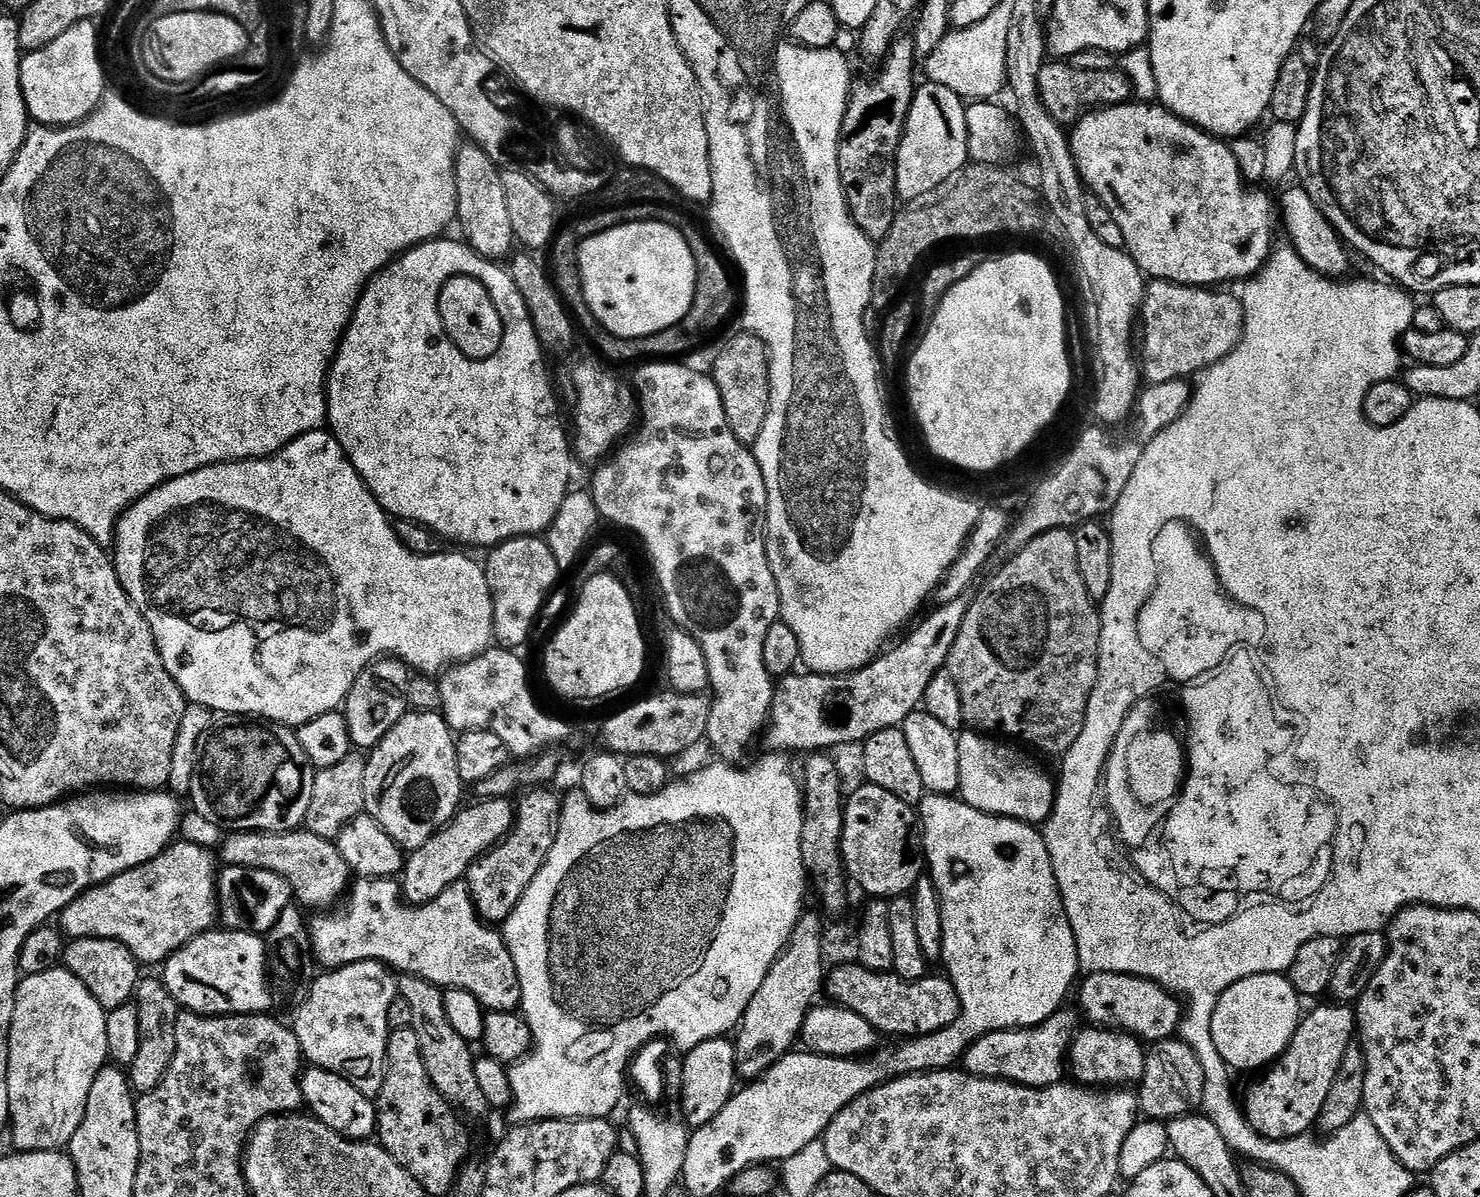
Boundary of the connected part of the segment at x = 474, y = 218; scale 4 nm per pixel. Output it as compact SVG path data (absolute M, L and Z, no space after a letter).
M461 143L456 152L456 220L464 227L463 239L469 248L493 262L511 257L517 243L514 225L510 222L510 206L506 206L506 190L502 168L482 146Z

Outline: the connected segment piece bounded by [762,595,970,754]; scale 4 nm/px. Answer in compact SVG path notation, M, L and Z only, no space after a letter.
M967 595L959 596L954 602L946 602L939 605L904 641L901 642L897 648L889 647L887 651L876 657L872 663L867 664L866 667L858 669L857 672L841 672L838 676L819 676L816 672L809 672L807 670L801 671L799 674L785 676L775 685L772 693L772 708L768 711L768 722L762 733L762 741L769 753L772 754L793 754L792 752L800 752L799 754L811 754L813 752L822 752L825 750L833 750L839 744L856 744L868 739L870 734L874 734L878 730L886 730L887 728L898 728L903 725L904 720L910 713L917 711L921 707L924 695L926 694L926 686L930 686L930 678L934 678L934 674L938 674L948 663L948 655L954 646L954 638L958 638L958 630L962 626L962 622L968 613L968 606L970 600Z

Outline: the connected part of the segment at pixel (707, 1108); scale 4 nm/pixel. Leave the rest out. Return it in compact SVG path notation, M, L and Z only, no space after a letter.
M728 1038L707 1040L687 1052L683 1057L683 1064L678 1108L689 1129L695 1130L704 1124L709 1124L737 1091L736 1045Z

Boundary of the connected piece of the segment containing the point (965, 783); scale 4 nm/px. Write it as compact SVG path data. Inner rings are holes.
M964 730L958 736L960 759L959 799L991 816L1005 816L1033 826L1049 820L1056 805L1057 781L1039 764L1027 756L1027 751L1001 742L975 730Z

